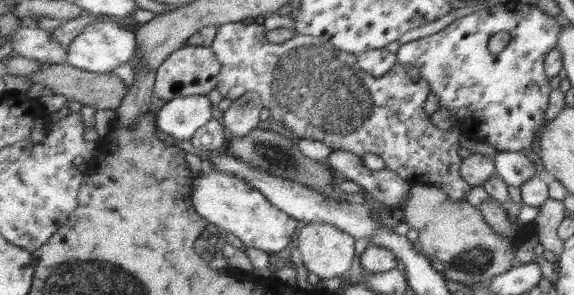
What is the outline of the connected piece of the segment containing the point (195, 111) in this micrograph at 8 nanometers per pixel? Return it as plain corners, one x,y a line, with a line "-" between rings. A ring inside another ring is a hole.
205,95
181,96
167,101
167,104
156,113
158,128
178,140
191,140
198,129
202,129
213,119
214,104

